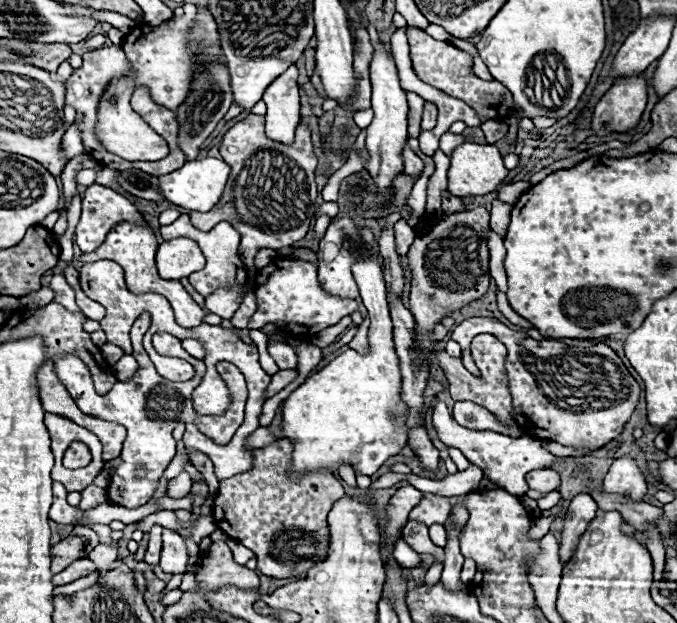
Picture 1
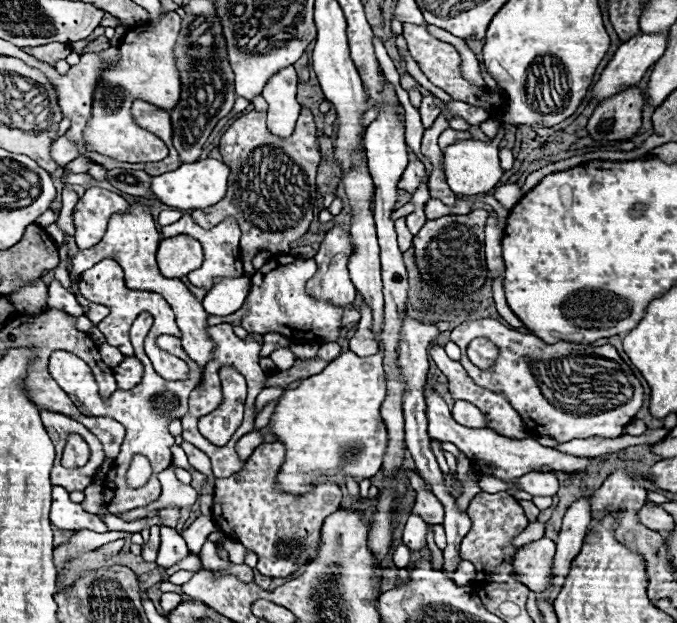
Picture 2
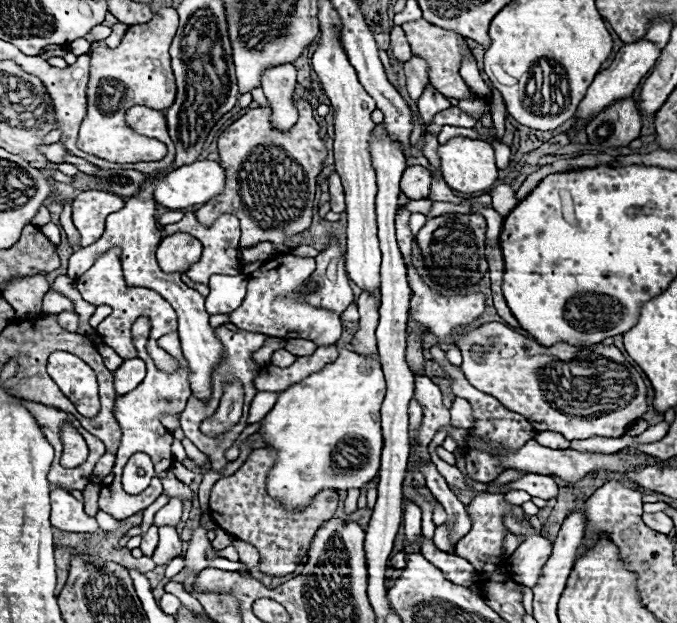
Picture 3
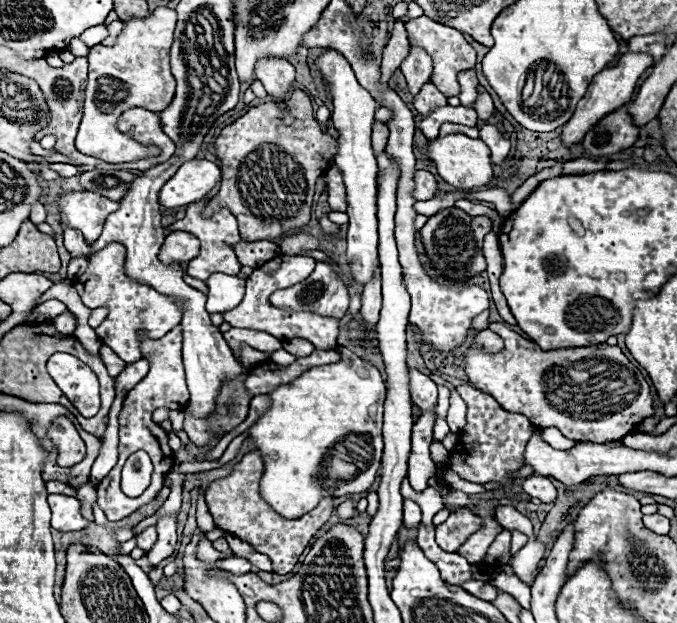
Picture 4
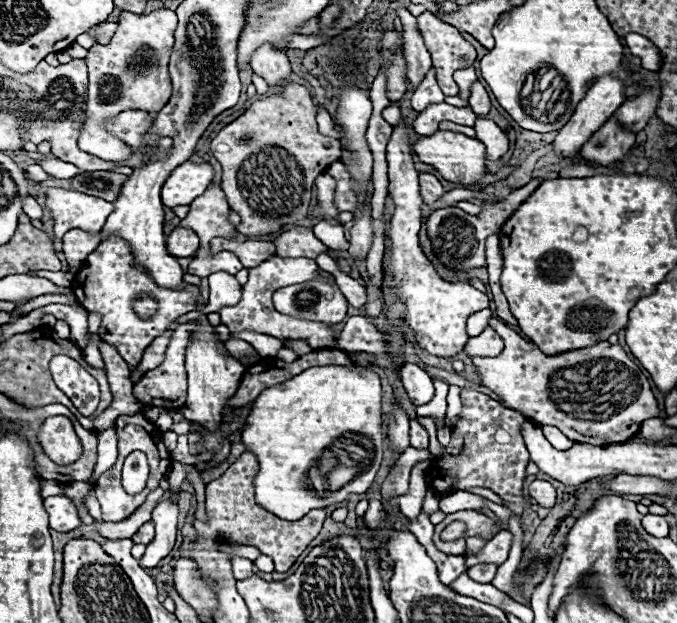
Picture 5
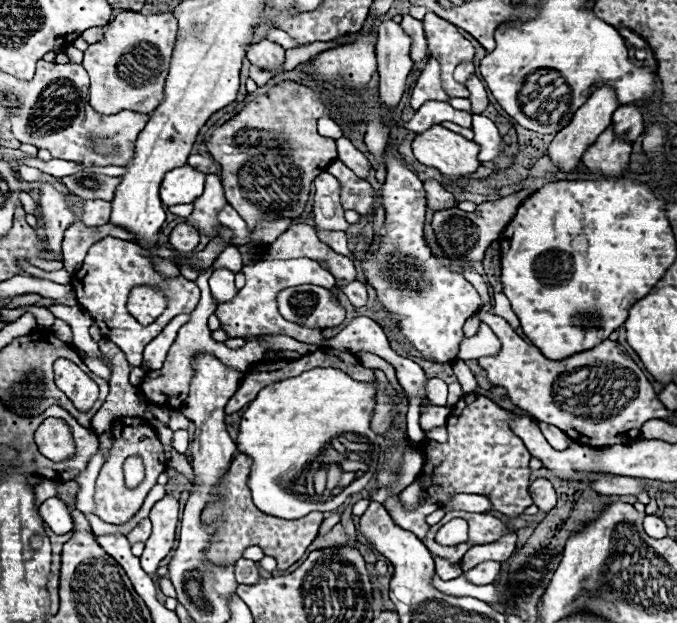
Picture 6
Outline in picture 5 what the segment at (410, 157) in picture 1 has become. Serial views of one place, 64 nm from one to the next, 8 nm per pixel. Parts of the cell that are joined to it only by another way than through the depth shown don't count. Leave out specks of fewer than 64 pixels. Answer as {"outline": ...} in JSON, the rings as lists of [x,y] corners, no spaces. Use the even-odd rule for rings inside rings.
{"outline":[[[420,172],[418,180],[420,180],[420,196],[422,196],[424,202],[428,202],[428,204],[436,202],[444,194],[444,190],[442,190],[436,176],[432,176],[428,172]]]}

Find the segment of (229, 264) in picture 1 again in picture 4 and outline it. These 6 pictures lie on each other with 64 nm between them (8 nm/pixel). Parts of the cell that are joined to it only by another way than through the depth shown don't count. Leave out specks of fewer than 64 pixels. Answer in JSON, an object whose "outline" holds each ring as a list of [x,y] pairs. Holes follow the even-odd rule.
{"outline":[[[202,200],[202,202],[194,202],[186,208],[186,218],[184,220],[178,220],[174,224],[168,226],[170,232],[176,232],[176,230],[182,230],[182,232],[190,232],[194,234],[196,238],[200,238],[202,242],[202,248],[200,248],[200,254],[198,258],[194,258],[194,262],[188,264],[186,268],[186,274],[190,274],[192,278],[198,278],[198,280],[206,280],[210,274],[214,272],[224,272],[224,274],[238,274],[240,272],[240,264],[236,260],[236,254],[232,250],[234,244],[240,242],[240,234],[238,234],[238,222],[236,218],[228,212],[228,210],[220,210],[216,212],[212,218],[202,218],[202,210],[204,206],[208,204],[208,200]]]}

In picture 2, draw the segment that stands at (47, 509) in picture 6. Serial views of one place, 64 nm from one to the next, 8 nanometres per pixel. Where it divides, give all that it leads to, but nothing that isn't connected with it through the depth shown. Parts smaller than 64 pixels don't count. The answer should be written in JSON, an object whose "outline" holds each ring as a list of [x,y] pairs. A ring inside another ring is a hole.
{"outline":[[[62,486],[52,488],[50,522],[62,530],[92,530],[100,534],[108,532],[106,524],[98,516],[84,512],[80,504],[74,504]]]}

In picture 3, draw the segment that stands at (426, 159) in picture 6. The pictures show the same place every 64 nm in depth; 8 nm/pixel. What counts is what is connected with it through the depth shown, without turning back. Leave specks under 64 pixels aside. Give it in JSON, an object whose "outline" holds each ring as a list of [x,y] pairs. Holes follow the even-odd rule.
{"outline":[[[452,138],[444,146],[440,146],[438,152],[440,152],[444,180],[456,192],[464,192],[464,194],[488,192],[492,188],[492,184],[498,180],[498,168],[496,168],[496,160],[494,160],[494,146],[490,142],[470,140],[470,138]]]}

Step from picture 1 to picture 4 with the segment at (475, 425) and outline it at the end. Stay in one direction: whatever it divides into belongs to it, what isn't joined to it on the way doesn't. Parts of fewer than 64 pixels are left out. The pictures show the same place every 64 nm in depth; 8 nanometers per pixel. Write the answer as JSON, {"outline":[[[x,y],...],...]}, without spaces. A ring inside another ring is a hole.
{"outline":[[[452,392],[450,394],[450,410],[447,413],[447,424],[450,426],[450,431],[457,434],[466,425],[466,402]]]}

